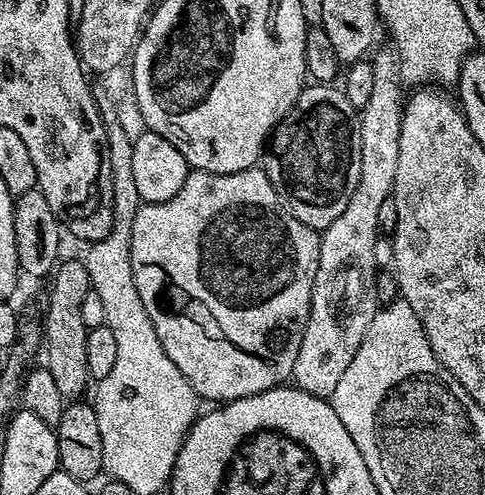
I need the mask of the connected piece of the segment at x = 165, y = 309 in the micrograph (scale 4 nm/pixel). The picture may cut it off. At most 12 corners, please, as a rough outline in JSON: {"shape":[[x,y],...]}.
{"shape":[[262,168],[147,202],[132,280],[210,404],[293,375],[319,231]]}

